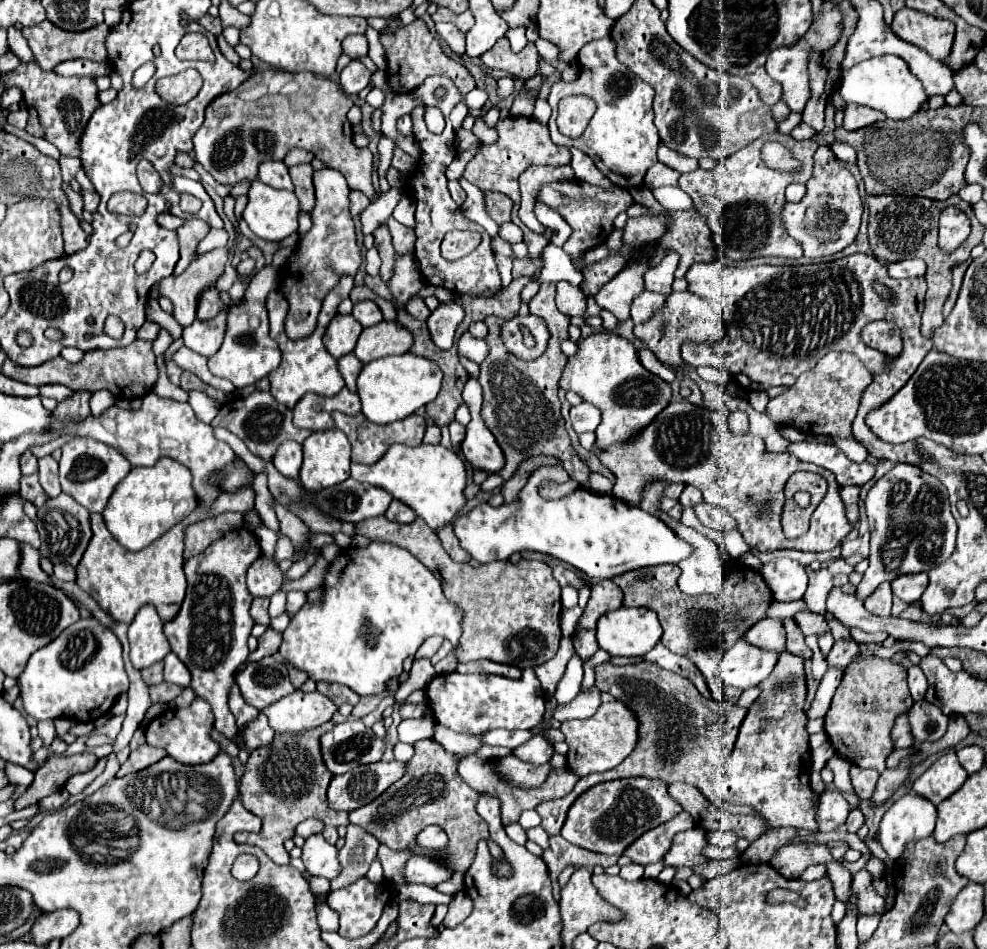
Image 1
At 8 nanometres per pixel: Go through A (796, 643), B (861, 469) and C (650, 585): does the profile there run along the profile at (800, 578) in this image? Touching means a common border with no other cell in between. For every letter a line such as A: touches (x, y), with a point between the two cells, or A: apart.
A: apart
B: apart
C: touches (766, 584)

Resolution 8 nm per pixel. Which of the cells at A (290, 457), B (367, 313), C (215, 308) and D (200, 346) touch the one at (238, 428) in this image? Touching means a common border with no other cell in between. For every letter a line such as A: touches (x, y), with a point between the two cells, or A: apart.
A: touches (283, 442)
B: apart
C: apart
D: apart

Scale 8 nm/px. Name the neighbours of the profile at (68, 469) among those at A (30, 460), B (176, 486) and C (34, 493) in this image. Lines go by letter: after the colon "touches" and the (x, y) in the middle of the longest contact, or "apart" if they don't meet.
A: apart
B: touches (115, 488)
C: apart

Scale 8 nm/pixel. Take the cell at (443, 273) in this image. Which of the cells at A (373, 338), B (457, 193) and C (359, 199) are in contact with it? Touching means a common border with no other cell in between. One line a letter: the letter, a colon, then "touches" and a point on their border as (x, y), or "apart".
A: apart
B: touches (451, 196)
C: apart

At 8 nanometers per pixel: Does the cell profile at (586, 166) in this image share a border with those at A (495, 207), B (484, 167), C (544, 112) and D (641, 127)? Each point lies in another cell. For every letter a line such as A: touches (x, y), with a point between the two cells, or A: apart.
A: apart
B: touches (571, 156)
C: apart
D: touches (593, 163)

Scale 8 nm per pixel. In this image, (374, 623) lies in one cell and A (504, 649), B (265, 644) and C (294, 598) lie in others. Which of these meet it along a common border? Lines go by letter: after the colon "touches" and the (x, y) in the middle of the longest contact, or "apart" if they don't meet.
A: touches (435, 575)
B: touches (281, 642)
C: touches (298, 610)

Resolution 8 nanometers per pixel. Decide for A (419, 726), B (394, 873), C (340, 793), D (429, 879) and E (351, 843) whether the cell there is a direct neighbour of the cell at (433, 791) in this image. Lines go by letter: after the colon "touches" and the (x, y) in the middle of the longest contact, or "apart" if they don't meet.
A: touches (422, 739)
B: touches (396, 850)
C: touches (383, 792)
D: touches (427, 855)
E: touches (365, 831)

